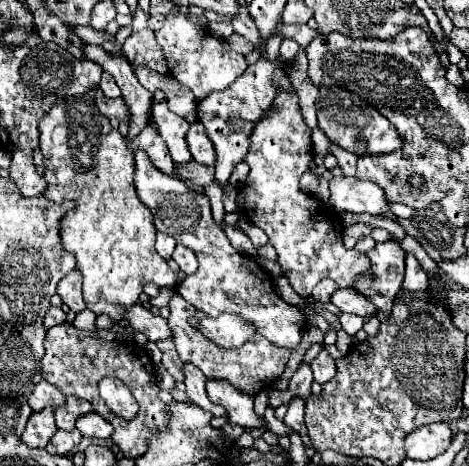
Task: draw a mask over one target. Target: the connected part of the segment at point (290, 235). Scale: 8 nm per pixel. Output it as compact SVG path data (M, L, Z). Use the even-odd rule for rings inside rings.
M279 93L273 109L253 129L251 149L245 157L251 171L241 195L245 199L243 213L265 231L277 251L277 263L301 297L309 297L313 287L325 277L333 279L337 287L353 287L361 275L369 273L367 255L343 245L339 215L329 205L317 205L317 199L301 191L299 179L309 171L311 159L311 129L301 117L299 99L295 93Z

